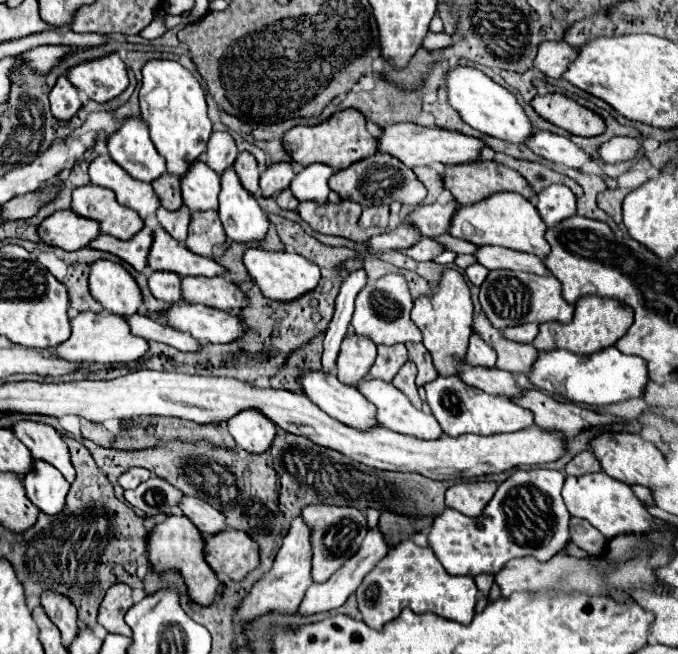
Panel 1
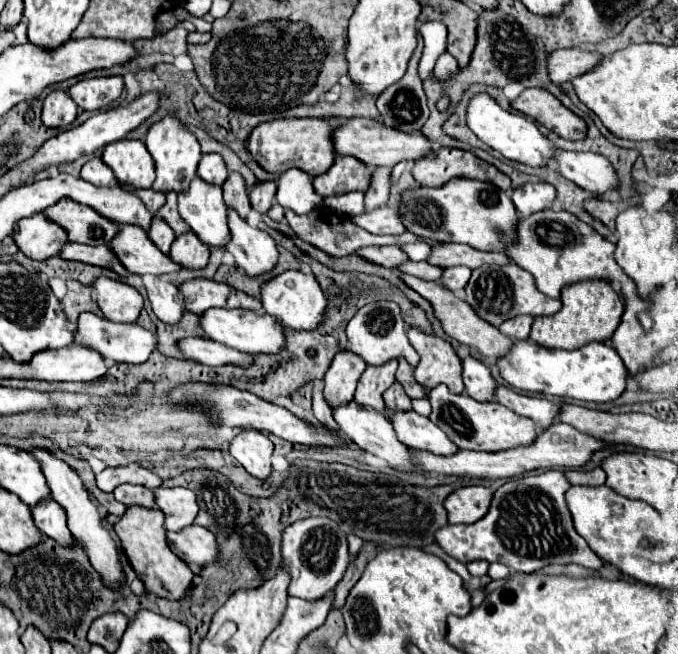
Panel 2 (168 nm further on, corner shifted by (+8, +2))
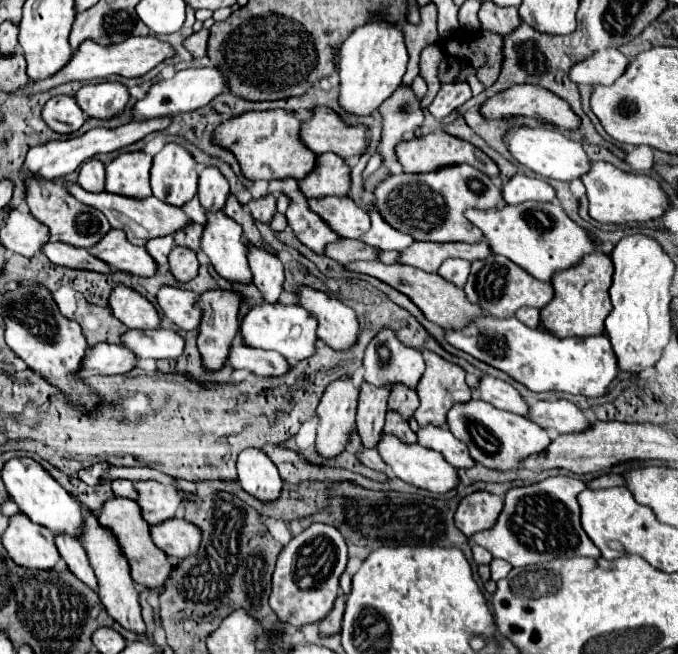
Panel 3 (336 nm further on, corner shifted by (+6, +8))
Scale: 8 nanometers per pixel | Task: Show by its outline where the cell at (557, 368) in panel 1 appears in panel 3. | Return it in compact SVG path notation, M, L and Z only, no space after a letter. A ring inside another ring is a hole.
M484 316L464 330L450 330L446 340L470 356L506 372L532 392L558 390L596 398L604 396L612 380L618 376L616 356L608 336L604 334L588 338L556 338L544 330L528 328L516 318L500 320Z

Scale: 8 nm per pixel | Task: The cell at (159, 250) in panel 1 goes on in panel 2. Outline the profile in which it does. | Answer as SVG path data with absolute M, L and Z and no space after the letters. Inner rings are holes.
M122 226L108 246L130 274L162 276L178 272L180 266L176 266L170 256L156 250L156 246L152 246L150 238L146 236L148 234L136 226Z

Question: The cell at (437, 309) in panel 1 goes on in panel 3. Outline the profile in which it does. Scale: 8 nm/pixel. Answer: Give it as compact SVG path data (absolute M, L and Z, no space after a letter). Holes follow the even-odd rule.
M422 352L424 362L426 362L426 372L422 374L422 380L418 382L418 396L420 396L420 406L416 410L416 422L418 424L438 424L444 426L446 424L446 412L450 410L452 404L456 402L468 402L470 396L470 386L464 380L464 370L460 366L456 366L454 362L444 360L442 356L438 356L436 352Z

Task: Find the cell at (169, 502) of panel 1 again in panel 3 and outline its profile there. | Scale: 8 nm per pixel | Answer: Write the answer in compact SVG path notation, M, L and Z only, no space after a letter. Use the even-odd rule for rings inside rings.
M114 480L112 490L116 496L124 496L124 498L132 498L132 500L138 498L138 490L134 488L132 480Z

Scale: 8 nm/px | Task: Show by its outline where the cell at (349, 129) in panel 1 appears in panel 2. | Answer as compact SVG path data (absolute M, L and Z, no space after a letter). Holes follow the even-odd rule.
M276 118L252 130L246 140L246 150L266 172L282 174L290 168L298 168L310 176L318 176L324 174L334 162L328 130L332 130L332 126L322 118Z

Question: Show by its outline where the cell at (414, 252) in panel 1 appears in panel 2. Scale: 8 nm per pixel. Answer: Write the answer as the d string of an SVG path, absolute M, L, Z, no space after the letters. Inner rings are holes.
M368 246L368 248L360 248L356 256L384 268L392 268L408 260L408 256L404 256L404 252L400 252L398 246Z

